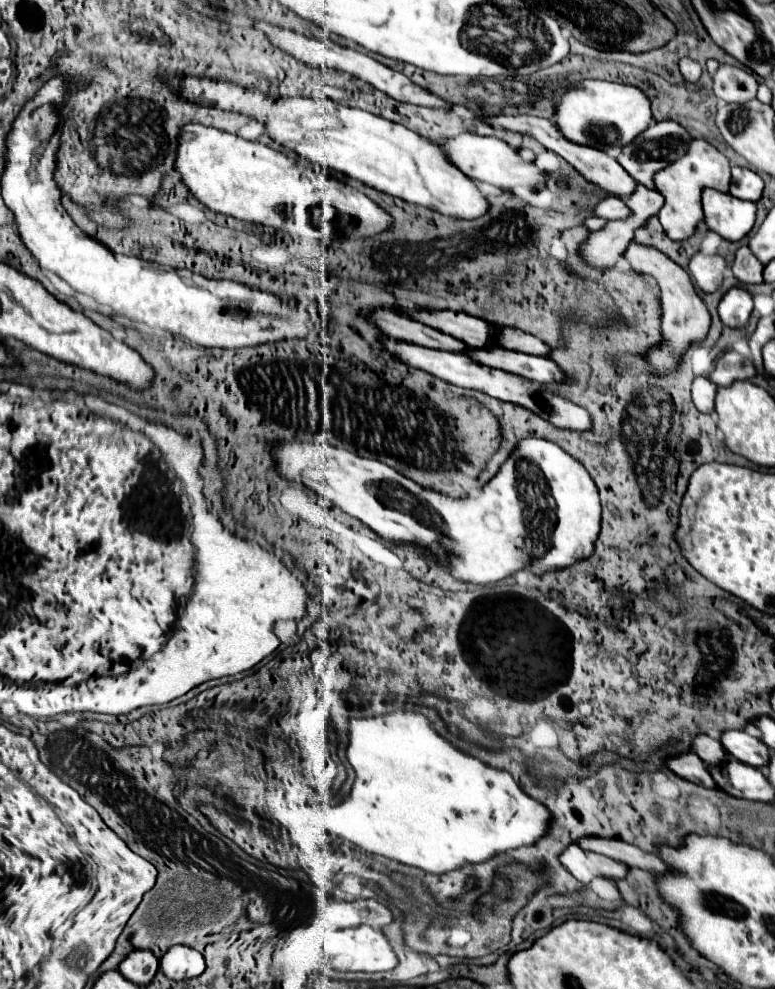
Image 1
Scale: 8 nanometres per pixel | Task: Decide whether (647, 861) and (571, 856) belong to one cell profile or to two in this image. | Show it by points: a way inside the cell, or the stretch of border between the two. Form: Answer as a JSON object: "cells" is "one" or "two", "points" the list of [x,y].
{"cells":"two","points":[[574,843],[581,850],[602,854],[617,862],[622,862],[631,870]]}

